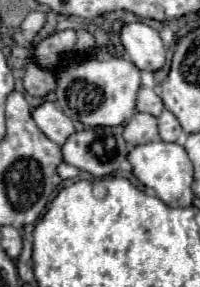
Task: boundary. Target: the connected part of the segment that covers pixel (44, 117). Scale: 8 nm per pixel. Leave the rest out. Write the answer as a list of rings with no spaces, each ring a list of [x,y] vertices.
[[[46,101],[40,107],[36,107],[32,111],[32,119],[36,121],[36,125],[40,127],[40,131],[52,139],[54,143],[62,145],[66,143],[66,139],[74,133],[74,123],[70,117],[66,117],[54,103]]]

